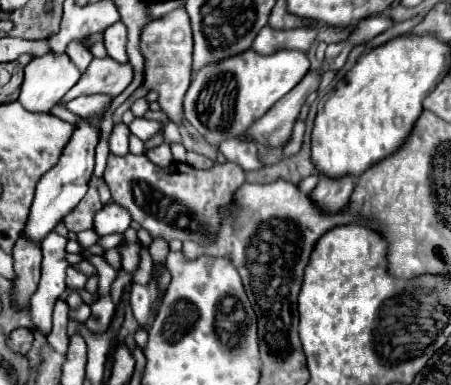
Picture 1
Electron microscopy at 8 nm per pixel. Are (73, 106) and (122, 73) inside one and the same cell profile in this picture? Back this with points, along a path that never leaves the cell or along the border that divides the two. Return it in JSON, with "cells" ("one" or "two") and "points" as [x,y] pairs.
{"cells":"two","points":[[65,105],[68,102],[70,102],[70,100],[75,100],[80,96],[103,94],[113,97]]}

